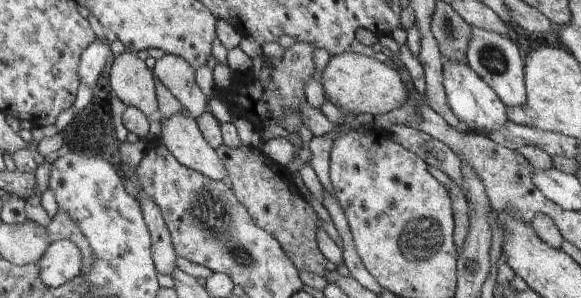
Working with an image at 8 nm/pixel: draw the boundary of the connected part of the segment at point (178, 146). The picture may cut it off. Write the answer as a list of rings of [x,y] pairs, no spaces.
[[[175,114],[161,122],[159,139],[182,166],[199,174],[227,182],[227,171],[218,152],[207,143],[196,119]]]

